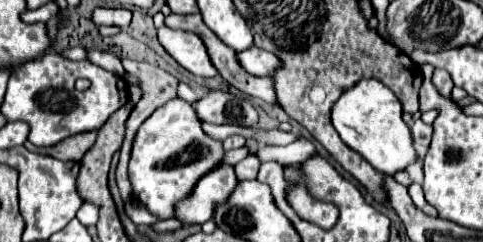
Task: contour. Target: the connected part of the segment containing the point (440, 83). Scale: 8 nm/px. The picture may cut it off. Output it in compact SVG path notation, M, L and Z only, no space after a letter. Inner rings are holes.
M435 69L435 73L433 73L433 85L435 85L435 89L445 97L445 99L449 99L449 101L453 101L451 99L451 89L453 89L453 81L451 81L451 77L447 75L447 73L443 73L443 69Z

